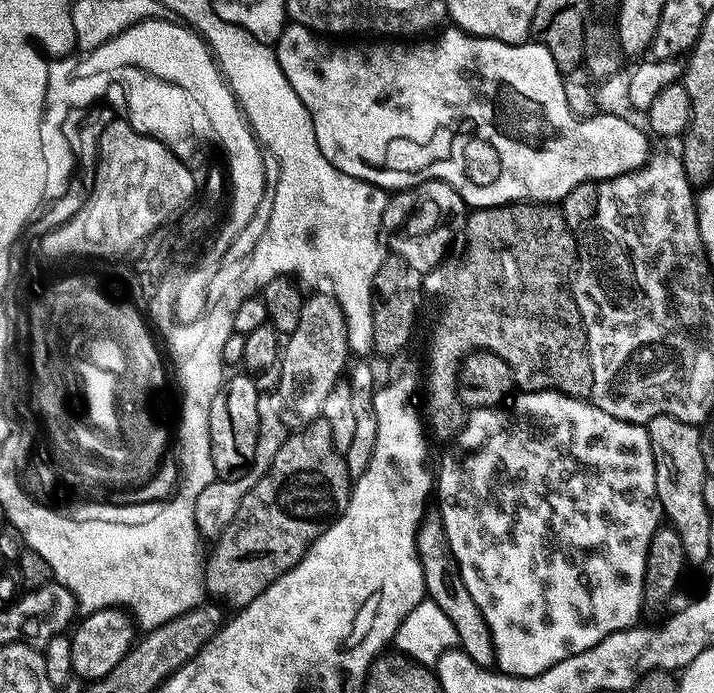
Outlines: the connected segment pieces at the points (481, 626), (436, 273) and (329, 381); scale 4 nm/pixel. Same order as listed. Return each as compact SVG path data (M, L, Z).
M428 510L416 529L416 553L422 566L422 578L424 579L424 591L427 599L433 600L450 618L458 633L458 647L460 651L474 658L478 666L483 668L496 668L496 651L490 634L490 626L486 626L486 618L482 618L482 610L478 610L478 602L470 598L470 590L466 590L466 582L460 577L460 567L454 558L454 554L448 545L444 523L439 511Z
M521 202L519 204L501 204L499 208L477 208L475 210L469 211L467 213L468 221L464 224L464 257L461 258L460 264L451 264L451 262L445 262L439 264L437 268L432 269L431 272L423 273L423 287L426 289L427 295L428 292L432 296L436 296L436 300L440 303L440 309L436 312L436 321L432 324L432 333L428 336L428 381L425 384L422 384L422 392L424 388L424 408L422 404L422 416L426 421L427 431L430 433L431 439L444 440L443 442L451 442L455 440L457 434L462 430L464 425L464 418L466 415L466 409L464 403L458 398L458 390L456 389L458 374L460 373L460 361L464 359L465 356L470 355L472 352L493 352L498 354L498 358L502 358L502 362L506 362L510 366L514 377L514 384L517 389L520 388L524 392L541 392L541 394L547 394L550 392L561 392L567 396L579 396L581 398L591 397L592 387L594 386L594 370L590 366L590 354L588 353L588 339L586 338L586 330L584 329L584 323L582 322L582 314L578 310L578 302L574 298L572 293L572 277L576 270L576 258L577 258L577 237L574 233L569 230L566 226L566 222L562 218L559 207L555 203L551 204L538 204L535 202Z
M322 291L309 295L302 306L302 319L294 331L287 333L286 343L278 361L278 411L288 429L299 430L320 416L322 402L326 402L326 394L330 394L330 390L334 390L334 386L341 383L343 376L340 375L343 372L345 375L349 364L348 327L338 302Z

